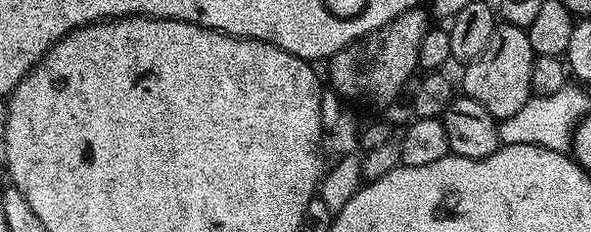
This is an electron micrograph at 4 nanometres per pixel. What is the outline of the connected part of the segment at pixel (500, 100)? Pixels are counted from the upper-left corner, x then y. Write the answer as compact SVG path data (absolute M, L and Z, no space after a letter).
M500 23L493 30L493 38L489 38L489 46L485 46L485 50L481 50L481 54L476 60L470 61L464 67L467 69L463 72L464 90L462 88L462 91L467 98L475 99L479 102L498 121L509 118L513 114L517 114L517 110L521 110L521 106L525 106L525 102L530 100L533 95L531 79L533 78L533 62L535 58L535 51L529 46L526 31L512 24Z

